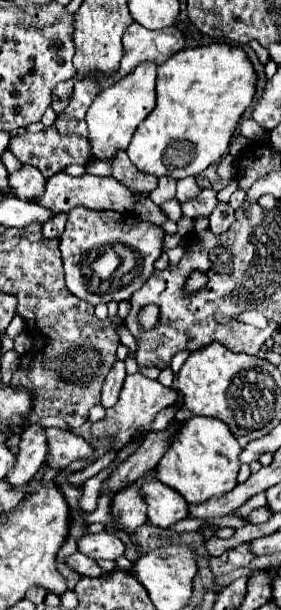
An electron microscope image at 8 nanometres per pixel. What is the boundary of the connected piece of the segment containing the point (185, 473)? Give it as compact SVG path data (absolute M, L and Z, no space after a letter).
M192 416L178 426L176 438L156 466L156 478L174 488L186 502L202 504L212 496L230 492L238 484L236 474L240 468L240 452L240 444L222 420Z

